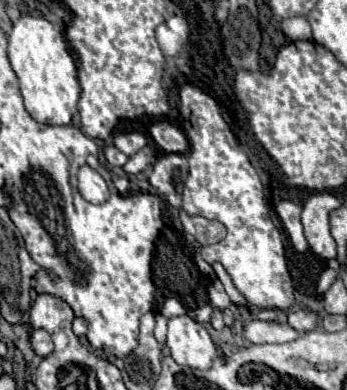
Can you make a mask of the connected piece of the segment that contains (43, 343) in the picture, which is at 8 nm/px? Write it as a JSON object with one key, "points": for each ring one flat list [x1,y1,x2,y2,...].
{"points":[[37,329,31,335,31,347,39,357,47,357,53,353,53,339,43,329]]}

